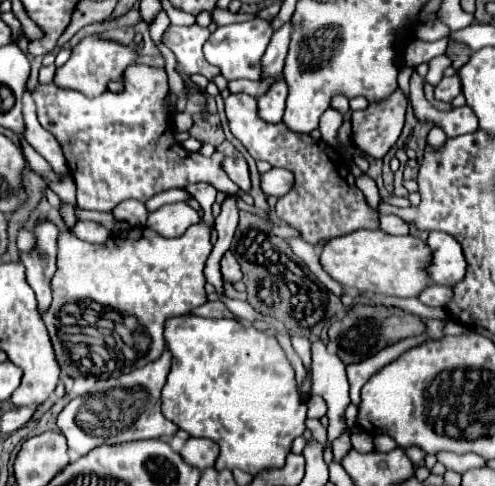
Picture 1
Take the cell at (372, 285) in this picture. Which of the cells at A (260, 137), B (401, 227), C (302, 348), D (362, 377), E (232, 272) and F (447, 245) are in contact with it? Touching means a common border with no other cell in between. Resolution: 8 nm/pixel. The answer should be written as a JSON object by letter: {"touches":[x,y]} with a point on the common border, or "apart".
{"A":{"touches":[353,231]},"B":{"touches":[392,233]},"C":"apart","D":"apart","E":"apart","F":{"touches":[431,261]}}

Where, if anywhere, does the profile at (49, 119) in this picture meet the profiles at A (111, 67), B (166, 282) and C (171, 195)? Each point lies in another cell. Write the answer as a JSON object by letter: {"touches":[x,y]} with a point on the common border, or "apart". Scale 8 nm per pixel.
{"A":{"touches":[77,90]},"B":{"touches":[204,182]},"C":{"touches":[162,191]}}

